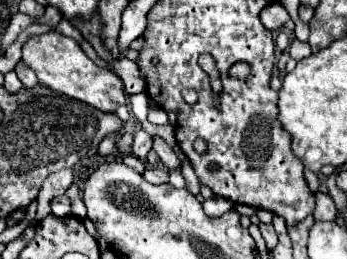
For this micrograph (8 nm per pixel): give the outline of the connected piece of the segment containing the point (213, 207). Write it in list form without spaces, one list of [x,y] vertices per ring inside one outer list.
[[[218,196],[206,198],[202,206],[204,206],[204,212],[206,212],[208,216],[220,216],[222,212],[228,212],[228,210],[234,208],[234,204],[232,204],[230,200],[226,200],[226,198],[218,198]]]

